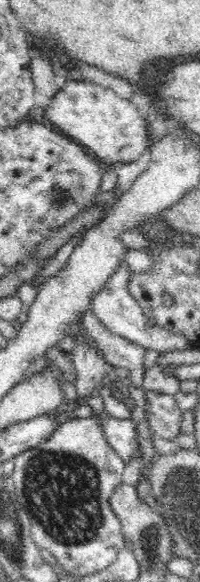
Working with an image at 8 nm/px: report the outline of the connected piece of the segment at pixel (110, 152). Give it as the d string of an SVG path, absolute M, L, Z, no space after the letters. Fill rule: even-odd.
M69 78L53 96L44 115L106 168L116 162L125 164L138 160L151 145L146 119L140 116L136 106L129 99L116 95L112 89L94 83Z

